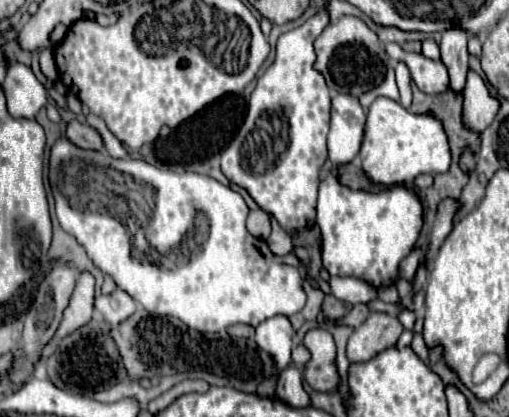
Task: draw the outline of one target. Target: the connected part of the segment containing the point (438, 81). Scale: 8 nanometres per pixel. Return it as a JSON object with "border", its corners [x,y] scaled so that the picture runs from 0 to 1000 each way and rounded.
{"border":[[[790,127],[786,146],[802,156],[806,180],[825,218],[868,223],[880,213],[880,175],[868,146],[849,146],[821,127]]]}

